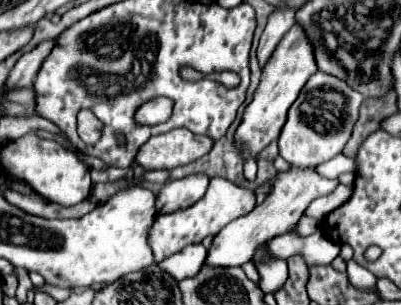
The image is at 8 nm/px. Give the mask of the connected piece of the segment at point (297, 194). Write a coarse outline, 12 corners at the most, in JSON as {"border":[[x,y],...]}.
{"border":[[317,168],[277,172],[263,204],[235,218],[207,264],[241,266],[291,232],[311,200],[339,182]]}

